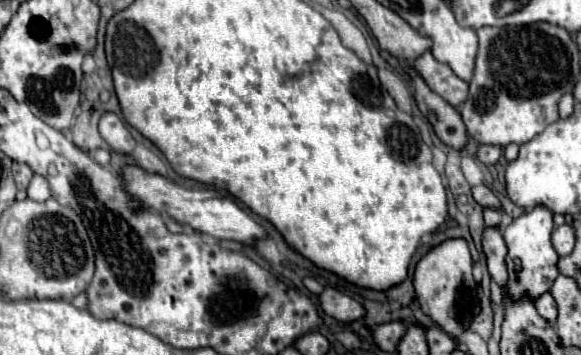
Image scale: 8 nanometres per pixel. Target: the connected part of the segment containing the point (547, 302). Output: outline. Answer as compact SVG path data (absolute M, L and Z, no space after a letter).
M546 293L546 295L540 295L536 301L536 309L538 309L538 313L546 319L546 321L550 321L550 323L554 323L556 321L556 315L558 315L558 309L556 309L556 303L554 303L554 297L550 295L550 293Z

